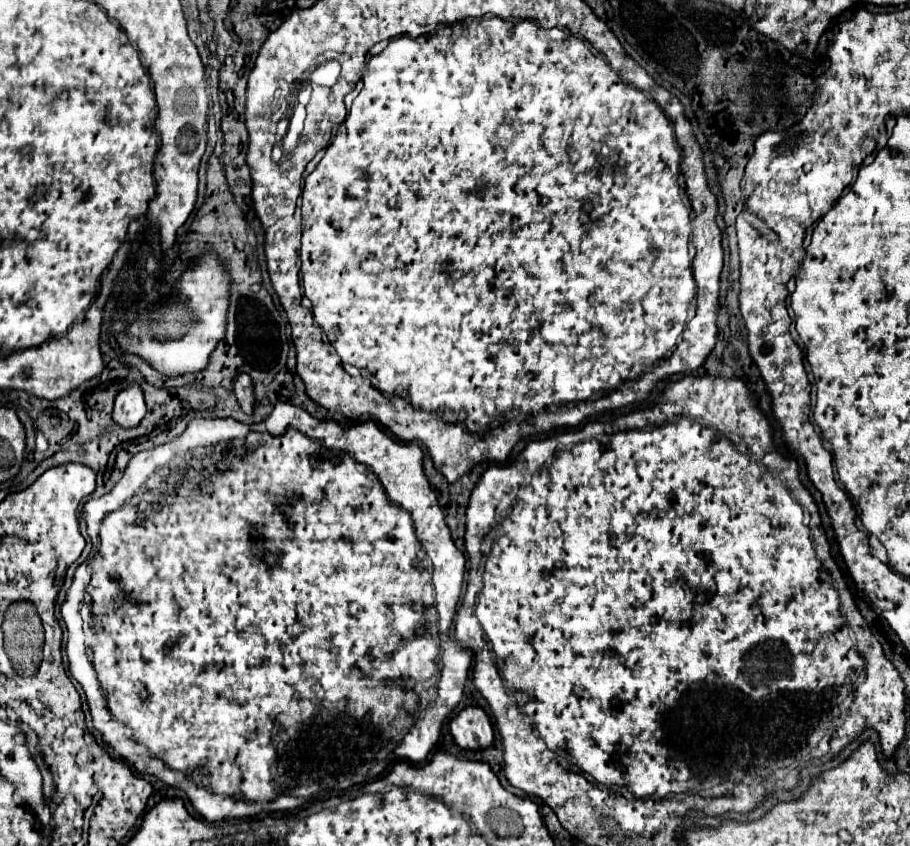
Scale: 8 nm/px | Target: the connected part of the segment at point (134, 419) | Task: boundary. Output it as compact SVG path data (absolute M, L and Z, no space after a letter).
M133 384L117 394L111 416L113 416L113 422L119 424L121 428L139 426L139 422L145 416L145 400L143 400L143 392L137 384Z

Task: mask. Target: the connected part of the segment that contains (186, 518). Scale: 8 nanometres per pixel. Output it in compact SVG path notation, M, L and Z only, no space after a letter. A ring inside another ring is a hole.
M279 402L273 408L273 414L269 414L269 418L263 424L251 426L251 430L259 432L249 432L248 434L248 425L233 420L233 418L215 418L215 420L195 418L189 422L187 430L179 438L175 438L163 446L135 454L131 458L131 462L127 464L123 478L113 486L113 490L97 500L85 502L85 506L83 506L87 534L93 540L95 540L95 536L99 536L99 526L101 526L101 546L93 558L93 576L73 576L73 584L67 590L67 598L61 604L61 616L69 630L69 640L67 640L69 672L83 686L87 702L89 702L89 710L93 716L93 724L103 734L105 744L109 744L111 750L121 754L139 774L157 776L159 780L167 782L169 786L185 790L193 808L209 822L219 822L225 818L245 818L245 816L255 816L259 812L289 810L289 808L303 804L303 800L291 798L291 796L305 796L305 798L307 796L317 796L317 798L319 796L323 796L323 798L341 796L345 790L381 776L383 766L379 768L377 764L383 762L393 750L399 758L405 758L413 764L423 762L439 738L443 720L447 718L447 714L453 712L453 708L461 700L467 672L469 672L469 666L473 660L473 656L467 648L463 648L459 642L455 642L447 634L439 635L439 630L437 630L439 614L455 614L455 610L457 610L457 602L459 602L459 594L461 594L461 586L463 586L463 574L465 574L465 556L461 554L461 550L457 550L457 546L451 538L451 532L445 524L445 514L439 508L437 496L431 490L429 480L423 472L421 448L417 444L405 444L405 442L393 440L391 436L381 432L373 420L355 422L355 424L347 424L347 426L341 426L335 420L319 420L319 428L317 428L315 416L311 416L307 410L287 404L287 402ZM85 588L87 588L87 598L91 602L89 616L93 616L93 628L95 628L95 640L89 644L93 664L87 656L85 642L83 642L83 630L81 630L81 624L83 624L81 602L85 596Z

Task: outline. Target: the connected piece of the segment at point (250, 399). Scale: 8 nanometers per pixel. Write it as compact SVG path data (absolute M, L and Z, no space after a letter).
M241 374L239 378L235 378L235 384L233 384L233 390L235 390L235 396L243 408L245 414L253 414L253 404L255 404L255 394L253 394L253 380L249 374Z

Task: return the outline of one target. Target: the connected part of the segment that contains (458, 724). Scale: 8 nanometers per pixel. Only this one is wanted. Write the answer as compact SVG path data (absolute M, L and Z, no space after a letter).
M479 706L463 708L457 716L453 716L451 734L455 742L465 750L487 748L493 742L491 720Z

